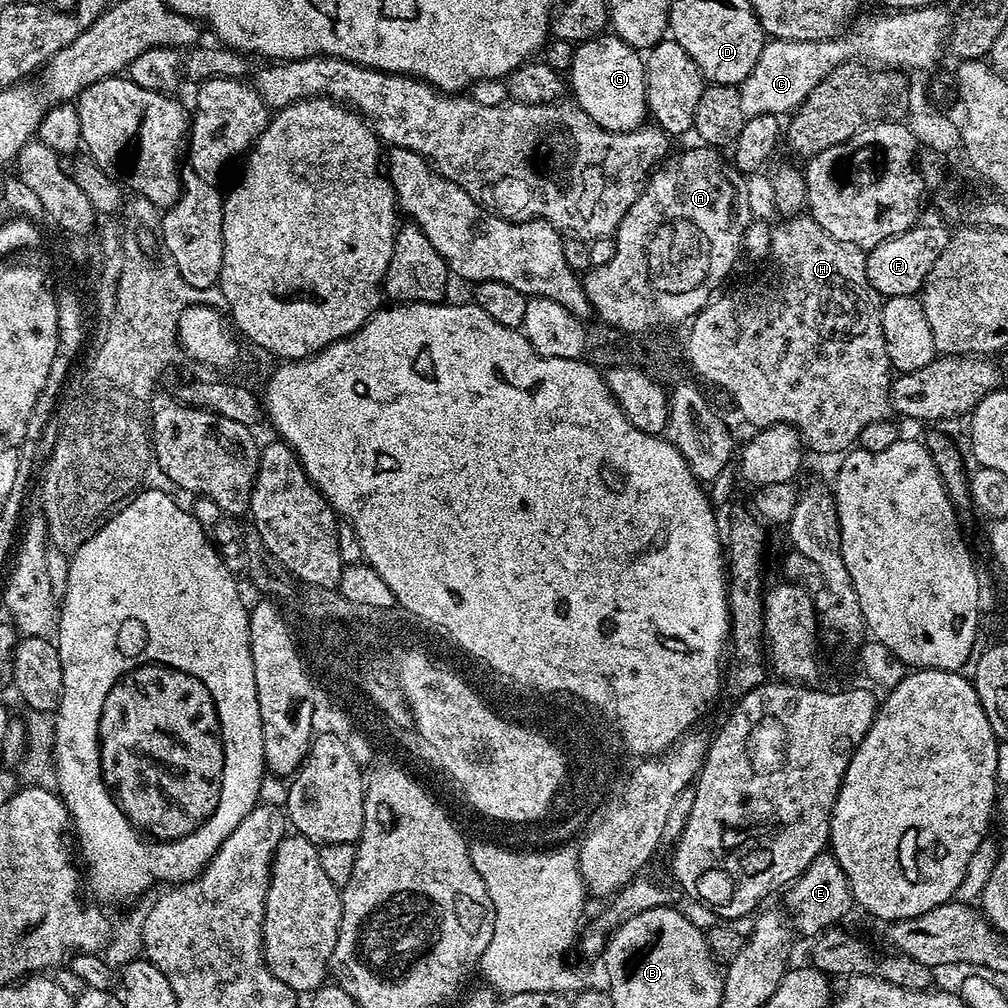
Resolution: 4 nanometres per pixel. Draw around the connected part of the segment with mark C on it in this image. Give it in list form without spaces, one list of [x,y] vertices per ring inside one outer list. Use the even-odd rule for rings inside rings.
[[[939,4],[924,8],[910,8],[880,14],[884,16],[862,16],[855,19],[857,24],[846,33],[837,36],[833,40],[773,40],[769,39],[759,55],[754,69],[740,85],[740,97],[742,98],[742,112],[744,116],[757,116],[758,114],[774,113],[776,116],[784,116],[798,109],[810,92],[820,84],[834,68],[844,62],[864,59],[867,63],[883,69],[926,70],[932,67],[945,53],[949,35],[953,27],[953,15]]]

